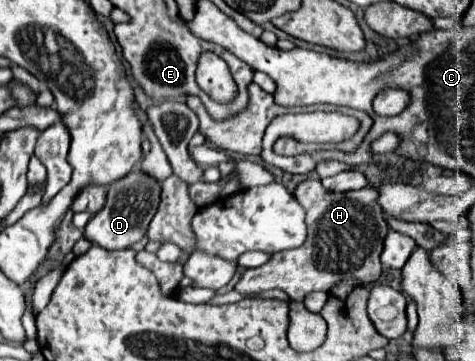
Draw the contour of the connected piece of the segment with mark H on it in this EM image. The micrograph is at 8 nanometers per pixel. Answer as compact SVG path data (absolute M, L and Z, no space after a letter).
M304 180L294 188L294 198L306 212L308 236L302 246L276 252L260 268L244 272L236 290L242 294L256 294L264 290L284 290L292 300L304 300L314 290L330 292L340 280L356 280L360 284L374 284L382 272L382 242L388 232L386 216L376 204L376 190L362 188L352 192L326 192L320 180Z

